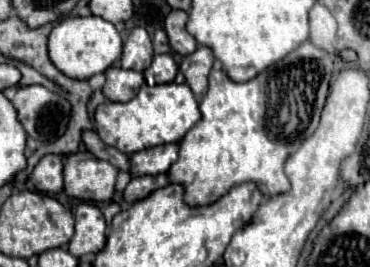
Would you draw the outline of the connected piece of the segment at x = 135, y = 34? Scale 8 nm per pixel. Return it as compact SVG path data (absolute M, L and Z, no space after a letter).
M140 26L130 30L130 36L124 44L124 54L122 54L122 68L126 70L136 70L142 72L150 66L150 60L154 58L152 50L152 40L148 32Z

